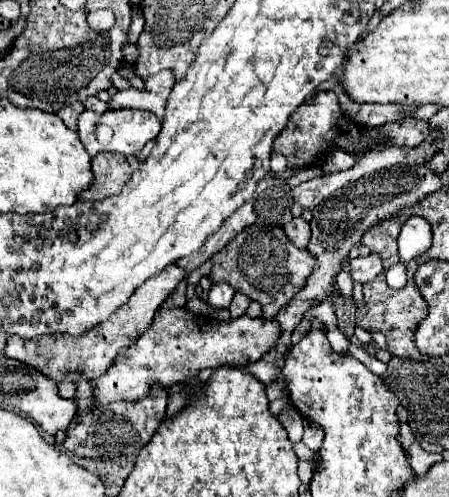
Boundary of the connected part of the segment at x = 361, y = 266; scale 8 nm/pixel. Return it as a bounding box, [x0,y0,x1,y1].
[350,254,384,284]

